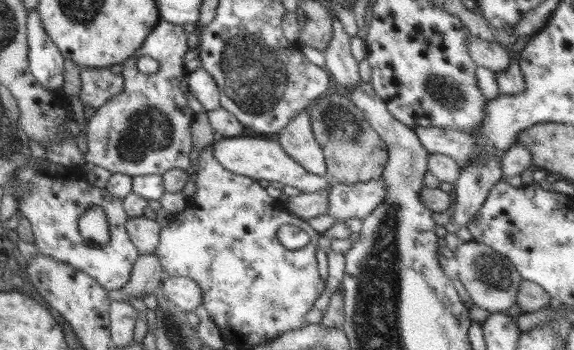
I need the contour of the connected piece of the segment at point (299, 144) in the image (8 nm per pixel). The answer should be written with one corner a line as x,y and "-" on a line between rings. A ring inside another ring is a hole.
305,110
293,115
278,135
278,143
291,159
313,175
327,176
323,149
314,137
315,133

